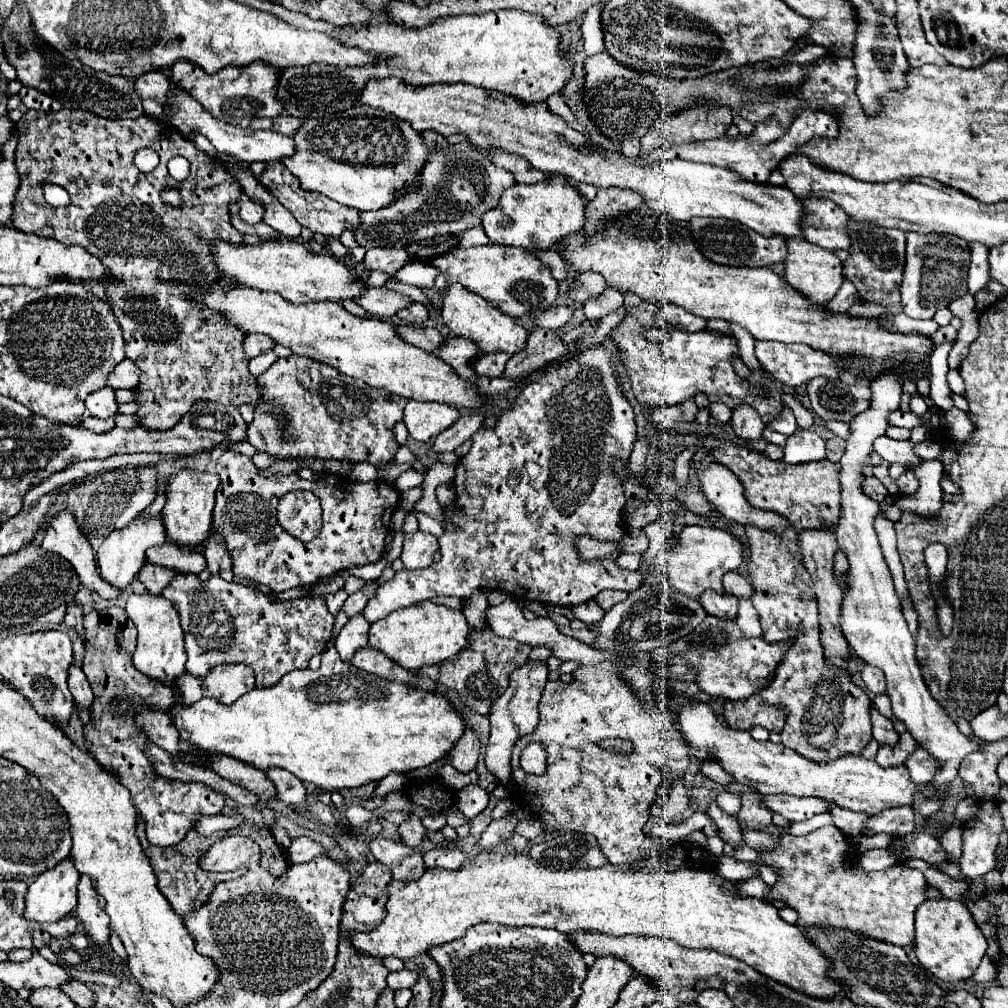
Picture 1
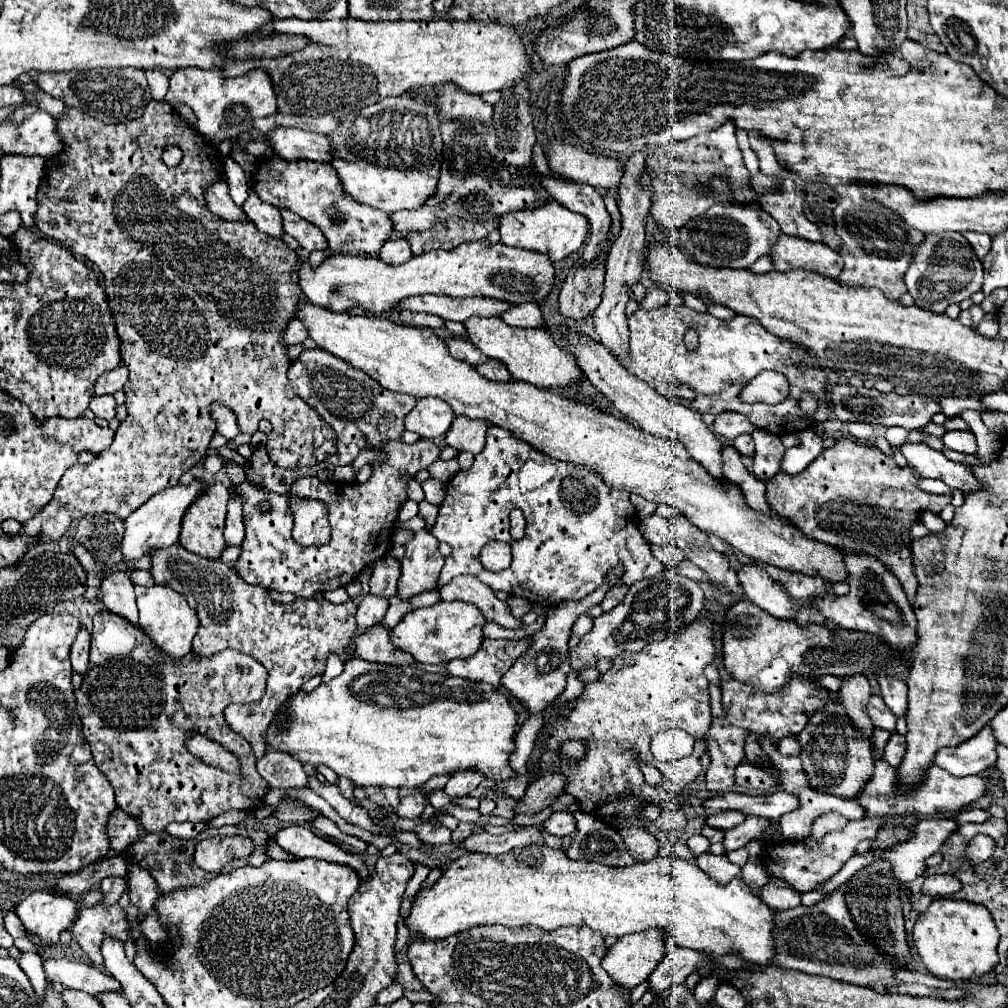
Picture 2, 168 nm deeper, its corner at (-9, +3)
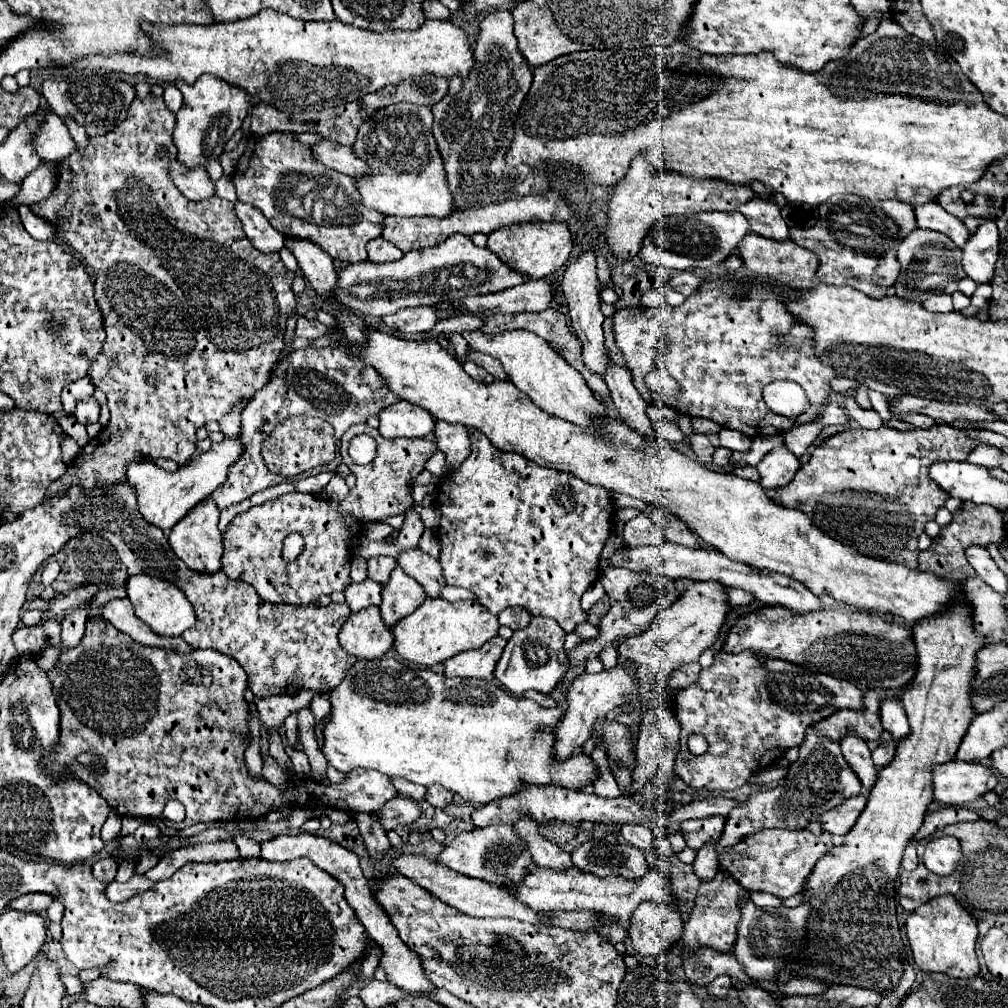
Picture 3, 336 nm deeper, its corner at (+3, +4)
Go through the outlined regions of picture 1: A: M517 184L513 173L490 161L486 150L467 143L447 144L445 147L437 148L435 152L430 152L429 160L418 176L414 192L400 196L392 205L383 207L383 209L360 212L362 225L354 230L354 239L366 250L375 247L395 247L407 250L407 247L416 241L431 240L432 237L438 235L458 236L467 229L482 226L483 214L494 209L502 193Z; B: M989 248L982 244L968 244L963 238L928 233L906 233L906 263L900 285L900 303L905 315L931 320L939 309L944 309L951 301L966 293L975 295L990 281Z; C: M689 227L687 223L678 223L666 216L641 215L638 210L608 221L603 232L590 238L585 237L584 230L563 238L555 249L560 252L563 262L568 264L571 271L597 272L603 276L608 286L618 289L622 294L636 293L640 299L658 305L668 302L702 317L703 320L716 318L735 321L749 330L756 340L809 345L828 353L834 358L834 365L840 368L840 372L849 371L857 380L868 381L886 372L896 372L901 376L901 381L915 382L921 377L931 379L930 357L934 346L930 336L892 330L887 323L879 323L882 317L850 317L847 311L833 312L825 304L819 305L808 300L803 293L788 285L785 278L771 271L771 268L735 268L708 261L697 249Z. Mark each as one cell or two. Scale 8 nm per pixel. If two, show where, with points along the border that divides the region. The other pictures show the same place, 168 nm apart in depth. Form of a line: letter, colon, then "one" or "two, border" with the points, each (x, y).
A: one
B: two, border (969, 244), (970, 255), (966, 279), (968, 292)
C: one

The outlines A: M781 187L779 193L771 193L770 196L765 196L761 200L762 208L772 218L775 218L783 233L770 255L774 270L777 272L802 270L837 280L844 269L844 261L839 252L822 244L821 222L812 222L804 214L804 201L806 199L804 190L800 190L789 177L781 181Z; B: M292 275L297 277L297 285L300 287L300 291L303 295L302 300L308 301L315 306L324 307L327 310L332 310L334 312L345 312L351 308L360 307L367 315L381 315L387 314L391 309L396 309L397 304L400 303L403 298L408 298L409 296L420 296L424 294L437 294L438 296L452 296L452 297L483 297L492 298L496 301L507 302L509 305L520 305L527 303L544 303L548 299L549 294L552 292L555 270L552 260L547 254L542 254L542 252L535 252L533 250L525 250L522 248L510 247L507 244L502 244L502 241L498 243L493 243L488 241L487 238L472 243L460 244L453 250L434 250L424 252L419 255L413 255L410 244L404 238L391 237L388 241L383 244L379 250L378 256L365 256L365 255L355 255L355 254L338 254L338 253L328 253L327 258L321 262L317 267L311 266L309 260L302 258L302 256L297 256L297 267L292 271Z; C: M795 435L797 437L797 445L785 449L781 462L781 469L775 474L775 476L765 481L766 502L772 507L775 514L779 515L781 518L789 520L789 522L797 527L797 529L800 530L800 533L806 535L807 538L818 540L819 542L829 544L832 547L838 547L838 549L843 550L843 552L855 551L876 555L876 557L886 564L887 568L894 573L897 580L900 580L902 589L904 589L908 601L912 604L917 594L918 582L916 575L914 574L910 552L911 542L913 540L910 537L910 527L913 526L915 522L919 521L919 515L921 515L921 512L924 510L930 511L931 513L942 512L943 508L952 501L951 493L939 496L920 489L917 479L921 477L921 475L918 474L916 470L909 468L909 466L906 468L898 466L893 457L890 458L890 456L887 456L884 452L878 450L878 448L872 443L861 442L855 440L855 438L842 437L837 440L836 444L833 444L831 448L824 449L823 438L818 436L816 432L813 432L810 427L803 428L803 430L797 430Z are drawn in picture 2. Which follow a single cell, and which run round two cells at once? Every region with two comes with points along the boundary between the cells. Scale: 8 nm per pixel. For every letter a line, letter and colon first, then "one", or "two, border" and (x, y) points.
A: two, border (783, 233), (797, 235), (810, 241), (821, 242)
B: two, border (412, 254), (406, 261), (396, 264), (386, 263), (378, 255)
C: two, border (825, 449), (797, 473), (791, 474), (781, 469)

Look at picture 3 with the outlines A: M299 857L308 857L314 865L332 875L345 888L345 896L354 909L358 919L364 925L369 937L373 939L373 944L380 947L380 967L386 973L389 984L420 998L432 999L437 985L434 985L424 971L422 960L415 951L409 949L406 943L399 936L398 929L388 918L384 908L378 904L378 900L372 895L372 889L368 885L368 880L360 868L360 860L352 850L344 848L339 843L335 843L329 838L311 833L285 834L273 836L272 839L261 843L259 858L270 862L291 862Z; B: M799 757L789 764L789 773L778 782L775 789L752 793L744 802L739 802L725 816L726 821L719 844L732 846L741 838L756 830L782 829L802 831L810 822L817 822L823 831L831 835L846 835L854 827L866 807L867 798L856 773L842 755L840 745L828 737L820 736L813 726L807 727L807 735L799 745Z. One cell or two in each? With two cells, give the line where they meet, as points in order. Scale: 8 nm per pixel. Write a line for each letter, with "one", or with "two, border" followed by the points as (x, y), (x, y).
A: one
B: two, border (863, 794), (849, 796), (830, 810), (824, 812), (818, 818), (819, 820)

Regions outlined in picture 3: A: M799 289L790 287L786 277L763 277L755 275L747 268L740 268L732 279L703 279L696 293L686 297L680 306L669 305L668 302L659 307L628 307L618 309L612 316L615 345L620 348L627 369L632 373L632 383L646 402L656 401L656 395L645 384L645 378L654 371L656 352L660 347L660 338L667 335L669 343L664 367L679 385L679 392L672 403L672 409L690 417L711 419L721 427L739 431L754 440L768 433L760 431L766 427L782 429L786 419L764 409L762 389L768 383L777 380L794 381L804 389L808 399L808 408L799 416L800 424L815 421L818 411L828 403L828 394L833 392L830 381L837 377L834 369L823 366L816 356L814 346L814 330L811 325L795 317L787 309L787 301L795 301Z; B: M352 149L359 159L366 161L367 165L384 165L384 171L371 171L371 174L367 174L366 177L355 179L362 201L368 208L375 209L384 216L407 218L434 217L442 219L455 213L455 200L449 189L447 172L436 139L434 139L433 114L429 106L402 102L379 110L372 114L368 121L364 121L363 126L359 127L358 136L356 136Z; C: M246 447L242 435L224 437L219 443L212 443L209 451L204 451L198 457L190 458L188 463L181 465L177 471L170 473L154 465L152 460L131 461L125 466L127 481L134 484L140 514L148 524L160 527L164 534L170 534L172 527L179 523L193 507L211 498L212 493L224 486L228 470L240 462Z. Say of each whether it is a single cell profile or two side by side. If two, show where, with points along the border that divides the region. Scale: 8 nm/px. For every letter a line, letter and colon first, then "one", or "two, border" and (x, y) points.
A: one
B: one
C: one

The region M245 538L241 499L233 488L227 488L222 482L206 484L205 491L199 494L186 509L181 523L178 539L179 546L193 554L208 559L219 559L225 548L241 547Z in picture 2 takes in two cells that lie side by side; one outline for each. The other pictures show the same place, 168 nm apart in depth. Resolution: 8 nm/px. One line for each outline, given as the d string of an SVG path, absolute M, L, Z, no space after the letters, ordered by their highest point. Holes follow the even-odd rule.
M222 482L206 484L205 491L202 491L198 498L192 501L184 513L178 539L179 546L204 558L219 559L221 552L227 548L223 532L228 501L230 501L230 488L227 488Z
M230 488L230 501L228 501L223 537L227 548L241 547L242 540L245 538L241 499L235 494L233 488Z

